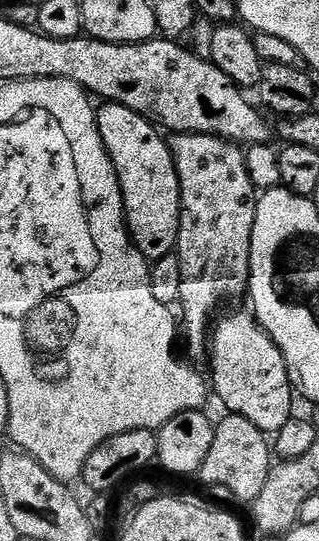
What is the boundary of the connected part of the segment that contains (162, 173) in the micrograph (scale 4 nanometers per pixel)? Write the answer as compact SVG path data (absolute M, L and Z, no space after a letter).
M103 102L101 106L96 111L100 137L116 169L122 190L126 230L130 233L134 248L148 261L173 255L180 233L182 194L174 154L170 152L168 139L165 139L167 136L150 120L124 105Z

